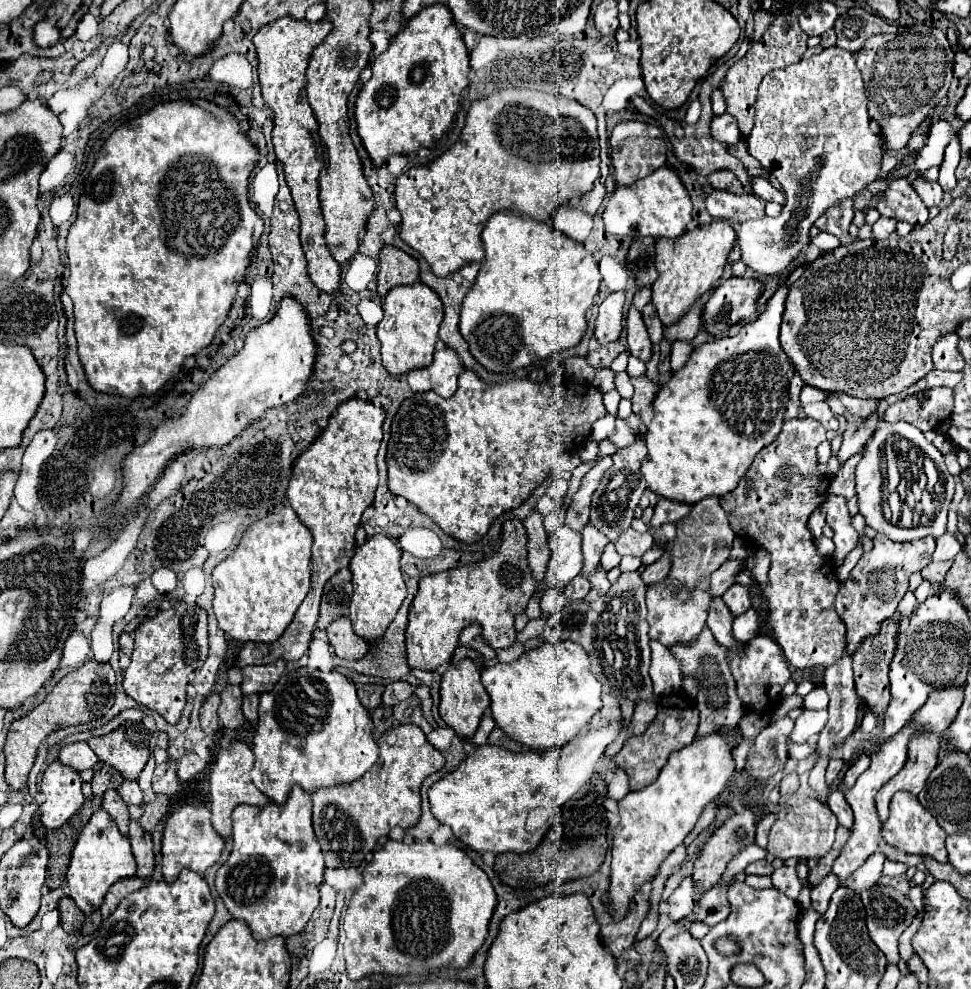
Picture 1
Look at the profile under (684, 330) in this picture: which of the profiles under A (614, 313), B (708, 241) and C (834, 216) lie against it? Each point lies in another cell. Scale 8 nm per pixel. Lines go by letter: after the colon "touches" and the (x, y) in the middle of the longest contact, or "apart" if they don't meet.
A: apart
B: touches (688, 308)
C: apart

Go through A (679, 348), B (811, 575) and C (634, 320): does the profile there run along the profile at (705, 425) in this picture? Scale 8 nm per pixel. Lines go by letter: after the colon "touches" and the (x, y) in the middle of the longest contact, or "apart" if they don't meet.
A: touches (685, 363)
B: touches (753, 461)
C: apart

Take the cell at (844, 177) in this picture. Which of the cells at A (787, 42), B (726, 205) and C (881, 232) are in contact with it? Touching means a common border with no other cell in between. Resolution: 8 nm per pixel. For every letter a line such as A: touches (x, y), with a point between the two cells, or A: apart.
A: touches (757, 92)
B: touches (751, 219)
C: apart

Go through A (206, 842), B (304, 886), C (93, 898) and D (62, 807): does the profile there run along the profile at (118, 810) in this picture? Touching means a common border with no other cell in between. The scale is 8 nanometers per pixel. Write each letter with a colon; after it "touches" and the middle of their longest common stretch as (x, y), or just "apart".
A: apart
B: apart
C: touches (113, 820)
D: apart

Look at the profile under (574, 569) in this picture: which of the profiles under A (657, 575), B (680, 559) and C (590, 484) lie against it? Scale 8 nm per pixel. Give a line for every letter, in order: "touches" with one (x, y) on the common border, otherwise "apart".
A: apart
B: apart
C: touches (572, 528)

